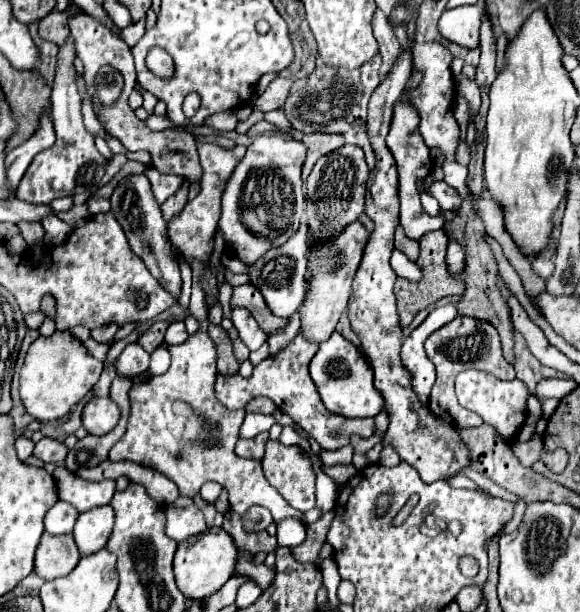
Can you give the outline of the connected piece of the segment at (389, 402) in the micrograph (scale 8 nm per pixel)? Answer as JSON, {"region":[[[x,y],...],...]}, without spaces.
{"region":[[[400,53],[398,65],[386,75],[386,79],[376,87],[372,99],[368,103],[368,135],[372,137],[372,147],[376,151],[376,169],[372,169],[366,189],[366,215],[374,223],[374,231],[366,243],[360,267],[352,281],[352,293],[348,301],[348,319],[352,331],[358,335],[362,343],[362,353],[370,361],[374,369],[374,387],[384,397],[384,409],[388,411],[390,425],[384,433],[382,445],[392,445],[402,461],[410,463],[420,475],[424,483],[434,483],[438,479],[448,479],[458,473],[464,465],[468,465],[470,453],[466,445],[460,441],[454,427],[440,421],[434,413],[430,413],[420,401],[416,401],[416,393],[408,385],[408,371],[400,361],[402,347],[402,329],[396,313],[396,299],[392,287],[396,283],[396,273],[390,267],[390,255],[394,249],[394,229],[400,223],[400,201],[398,201],[398,171],[392,153],[386,147],[386,135],[392,125],[392,113],[396,99],[410,77],[410,57],[408,53]]]}

